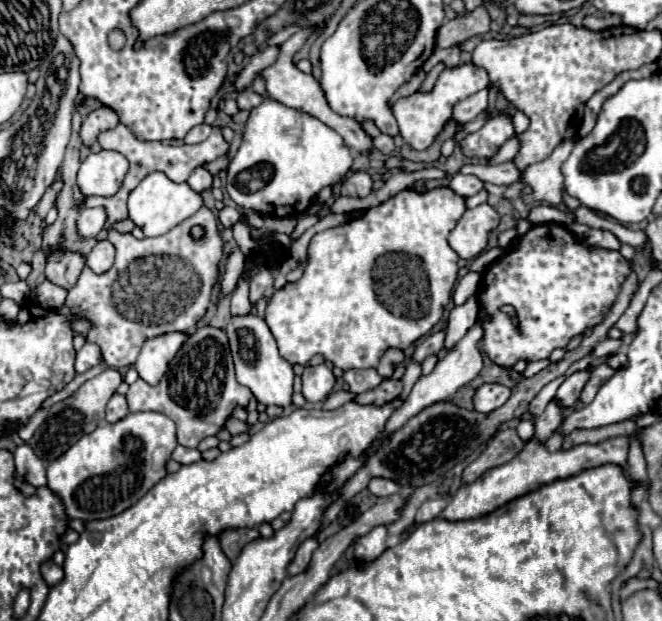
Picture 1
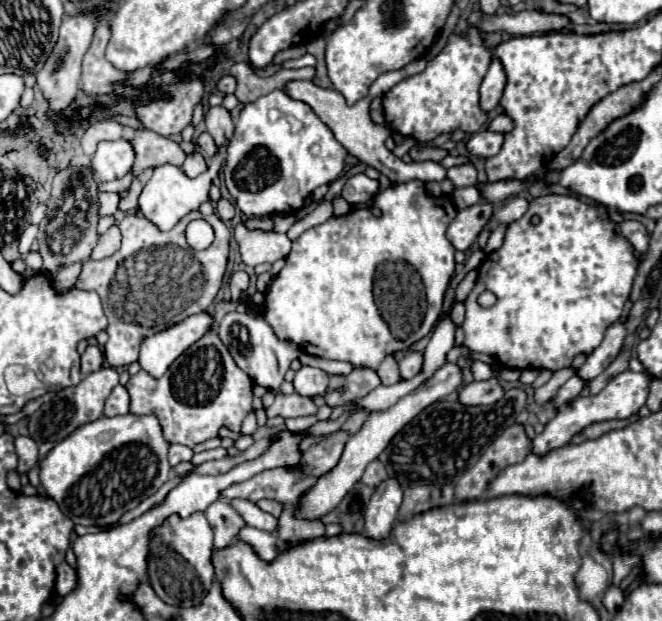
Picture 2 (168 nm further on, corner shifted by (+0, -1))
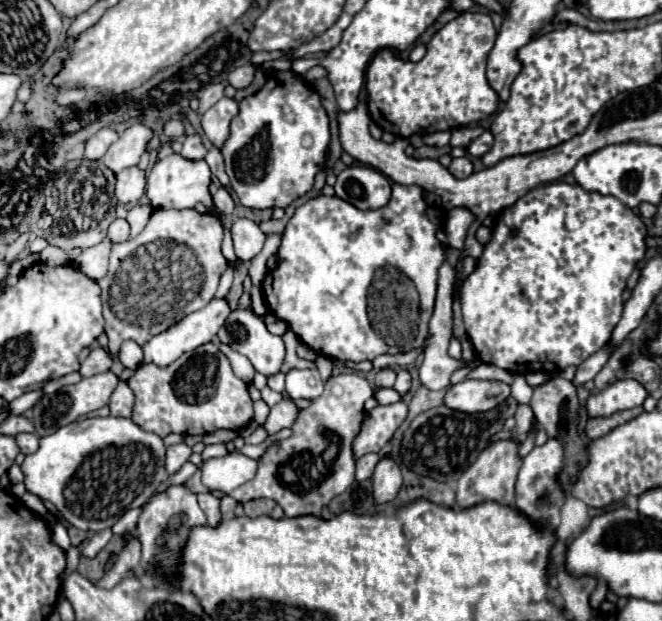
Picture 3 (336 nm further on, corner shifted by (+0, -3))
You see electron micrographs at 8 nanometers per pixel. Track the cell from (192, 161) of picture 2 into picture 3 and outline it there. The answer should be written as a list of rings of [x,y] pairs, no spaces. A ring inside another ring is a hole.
[[[187,135],[183,139],[183,149],[181,149],[181,157],[189,159],[189,161],[199,161],[203,159],[207,153],[207,149],[203,147],[201,143],[201,137],[199,135]]]

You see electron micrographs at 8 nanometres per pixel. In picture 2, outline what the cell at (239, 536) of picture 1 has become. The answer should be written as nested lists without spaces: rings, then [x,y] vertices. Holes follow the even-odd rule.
[[[219,499],[219,501],[211,503],[205,509],[205,517],[207,517],[207,521],[209,521],[209,525],[211,525],[213,533],[215,533],[213,545],[217,549],[227,547],[229,543],[233,543],[237,539],[239,529],[245,525],[241,515],[229,505],[227,499]]]

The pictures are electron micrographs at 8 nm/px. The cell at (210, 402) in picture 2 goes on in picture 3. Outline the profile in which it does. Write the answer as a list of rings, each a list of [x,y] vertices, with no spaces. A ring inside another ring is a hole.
[[[205,343],[191,353],[183,353],[165,369],[141,365],[127,383],[135,393],[131,419],[159,437],[171,433],[205,435],[217,429],[239,431],[253,419],[253,401],[247,383],[233,373],[229,359],[217,343]]]

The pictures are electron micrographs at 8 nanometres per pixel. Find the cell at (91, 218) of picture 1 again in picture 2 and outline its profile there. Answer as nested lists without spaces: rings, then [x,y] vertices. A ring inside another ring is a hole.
[[[101,193],[101,197],[99,197],[99,203],[101,203],[99,213],[101,213],[101,217],[105,217],[105,215],[113,215],[113,213],[117,211],[119,201],[121,201],[119,193]]]

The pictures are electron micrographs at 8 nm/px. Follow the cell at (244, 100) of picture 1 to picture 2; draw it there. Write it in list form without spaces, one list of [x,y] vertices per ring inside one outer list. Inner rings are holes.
[[[237,63],[231,67],[231,75],[237,81],[237,89],[235,89],[237,99],[241,103],[251,103],[273,89],[283,89],[285,83],[289,81],[313,79],[315,67],[303,67],[303,69],[291,69],[291,71],[279,69],[271,77],[259,77],[247,63]]]

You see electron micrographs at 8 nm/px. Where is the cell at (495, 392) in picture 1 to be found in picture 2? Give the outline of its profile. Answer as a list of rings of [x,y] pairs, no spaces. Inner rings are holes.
[[[499,363],[491,365],[493,377],[487,381],[471,381],[459,389],[459,401],[463,405],[491,405],[503,397],[503,387],[499,385]]]

